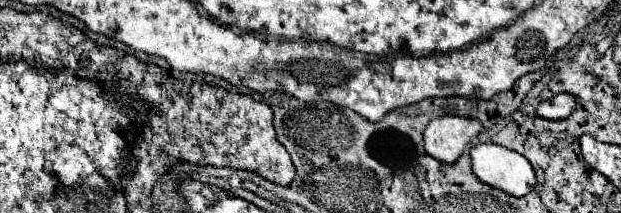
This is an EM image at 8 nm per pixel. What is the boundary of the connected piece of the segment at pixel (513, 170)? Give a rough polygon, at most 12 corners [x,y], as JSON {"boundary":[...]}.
{"boundary":[[502,145],[470,149],[482,183],[512,197],[536,185],[528,159]]}

